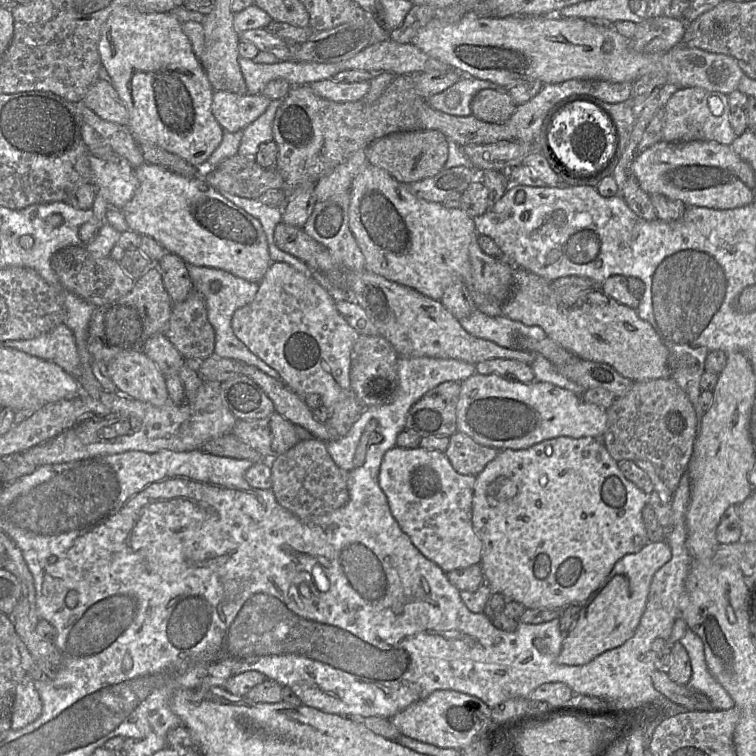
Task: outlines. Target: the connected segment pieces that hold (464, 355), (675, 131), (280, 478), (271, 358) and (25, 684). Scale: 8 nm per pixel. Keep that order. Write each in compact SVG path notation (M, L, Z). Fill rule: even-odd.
M367 270L344 271L344 274L346 290L352 297L349 301L355 301L365 310L379 335L391 343L399 357L456 359L475 365L488 359L504 358L530 366L536 354L540 354L508 349L469 334L440 300L429 298L413 288Z
M699 87L679 88L664 107L662 141L675 143L702 140L731 145L735 138L729 121L728 97L723 93Z
M315 437L301 441L289 451L268 461L272 471L272 491L277 502L303 522L329 514L349 501L347 471L339 468L326 449L326 442Z
M272 262L254 300L234 312L232 328L298 395L319 394L322 404L332 408L351 390L351 353L360 334L339 313L336 301L322 285L289 264Z
M29 676L18 684L16 688L11 730L20 730L34 722L42 713L43 705L33 679Z

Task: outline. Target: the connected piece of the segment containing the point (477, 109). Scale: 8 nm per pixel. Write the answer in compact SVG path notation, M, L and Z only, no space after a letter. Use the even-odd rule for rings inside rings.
M484 89L472 99L471 115L489 123L504 123L514 113L516 105L506 90Z

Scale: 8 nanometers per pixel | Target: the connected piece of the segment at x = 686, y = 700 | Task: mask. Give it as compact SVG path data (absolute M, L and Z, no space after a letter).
M661 669L656 670L652 676L654 687L665 699L680 705L689 711L714 710L710 699L700 691L694 690L688 684L681 685L670 679Z

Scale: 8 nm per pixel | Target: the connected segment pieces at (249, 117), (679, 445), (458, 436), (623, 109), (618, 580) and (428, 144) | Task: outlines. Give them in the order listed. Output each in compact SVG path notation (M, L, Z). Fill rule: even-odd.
M214 91L211 111L224 131L243 130L261 116L271 100L260 95L239 95L229 91Z
M671 377L635 382L626 395L615 399L606 409L606 414L607 425L601 439L611 457L616 462L621 460L651 462L664 484L673 493L687 471L699 430L699 419L685 391Z
M456 431L449 437L447 449L443 452L454 470L463 475L477 475L499 450L481 445L471 437Z
M574 96L574 100L596 104L609 115L618 133L619 147L616 152L618 152L619 159L629 141L634 127L635 111L633 107L626 102L608 103L590 96Z
M663 540L648 542L639 552L626 554L618 560L601 587L582 605L576 624L566 633L557 663L584 665L630 639L645 610L652 578L671 556L671 548Z
M415 130L396 132L375 140L365 149L368 162L387 171L393 178L401 183L414 183L438 174L448 158L448 143L446 136L438 130Z

